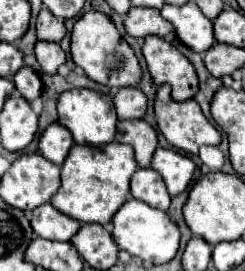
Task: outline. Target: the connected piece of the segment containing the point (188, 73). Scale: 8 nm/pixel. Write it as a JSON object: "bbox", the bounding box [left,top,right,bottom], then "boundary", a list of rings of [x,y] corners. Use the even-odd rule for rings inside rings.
{"bbox":[142,37,198,101],"boundary":[[[146,37],[142,53],[156,85],[168,83],[174,101],[188,101],[198,91],[198,75],[186,55],[160,37]]]}

